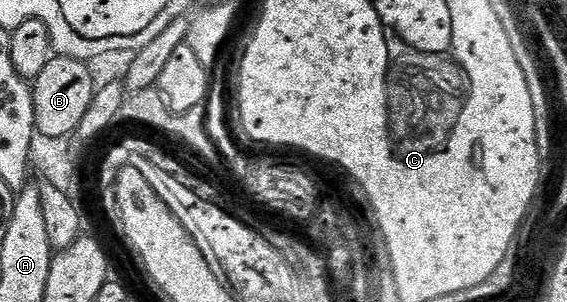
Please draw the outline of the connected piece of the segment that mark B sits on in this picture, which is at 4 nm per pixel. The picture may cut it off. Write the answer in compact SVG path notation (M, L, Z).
M58 55L51 57L40 75L33 79L34 108L36 109L35 132L52 138L67 138L77 132L96 92L94 75L86 67L89 66L81 59Z

